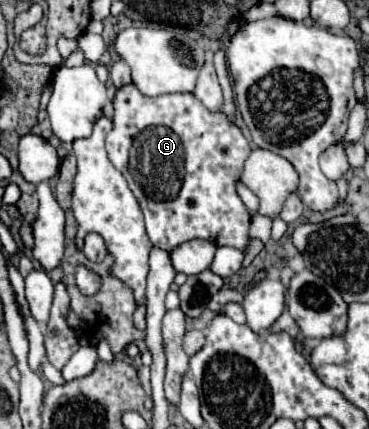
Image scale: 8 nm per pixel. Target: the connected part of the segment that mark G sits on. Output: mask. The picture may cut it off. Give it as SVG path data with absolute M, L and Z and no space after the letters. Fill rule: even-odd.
M129 83L117 89L113 105L115 127L107 135L107 153L139 201L151 243L163 251L173 251L185 241L209 239L211 243L229 245L245 253L249 249L251 217L239 199L235 185L243 173L243 163L249 157L251 147L239 127L221 111L209 113L191 93L147 97L139 93L133 83Z

